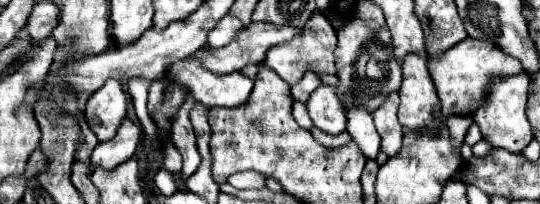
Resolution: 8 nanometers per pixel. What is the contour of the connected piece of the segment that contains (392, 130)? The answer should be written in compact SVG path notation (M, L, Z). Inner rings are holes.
M396 92L388 94L384 104L372 112L376 130L382 138L382 152L388 156L396 156L396 152L402 146L402 126L396 118L396 110L398 110L400 98Z

